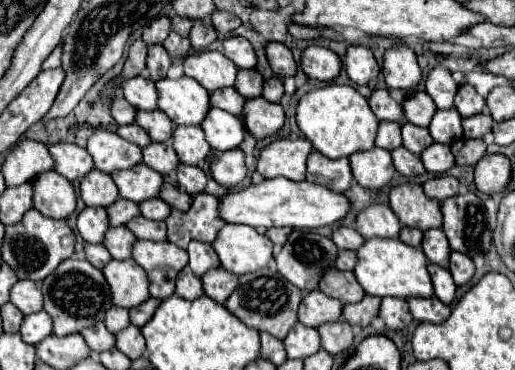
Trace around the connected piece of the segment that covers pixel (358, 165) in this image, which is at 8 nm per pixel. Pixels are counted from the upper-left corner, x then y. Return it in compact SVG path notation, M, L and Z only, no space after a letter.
M379 147L353 153L349 157L349 165L351 165L351 173L355 181L365 189L381 189L389 185L389 181L395 175L389 151Z

